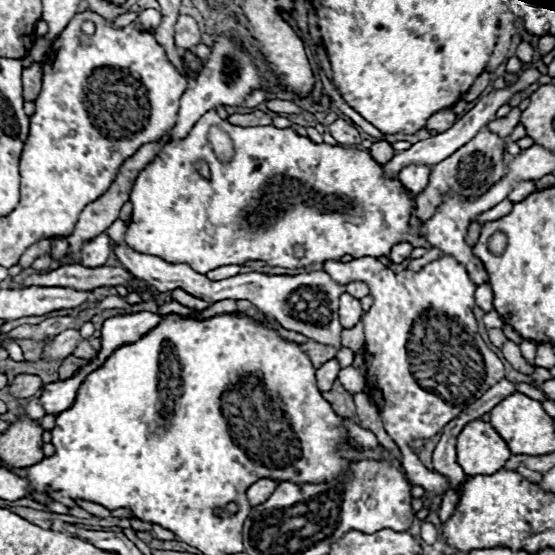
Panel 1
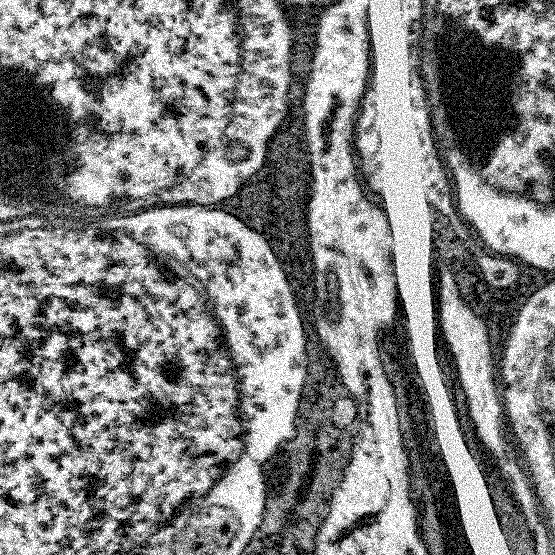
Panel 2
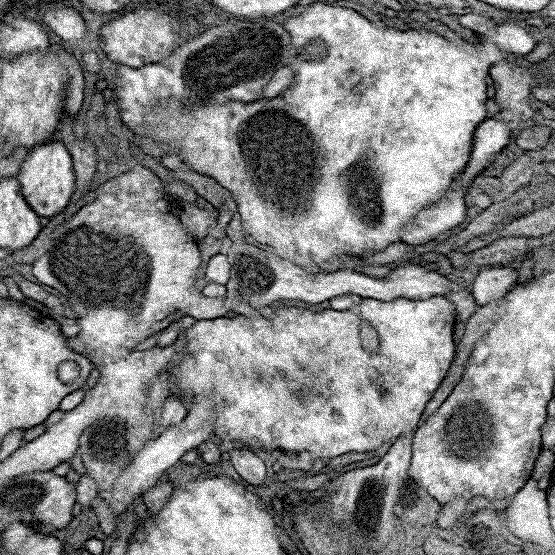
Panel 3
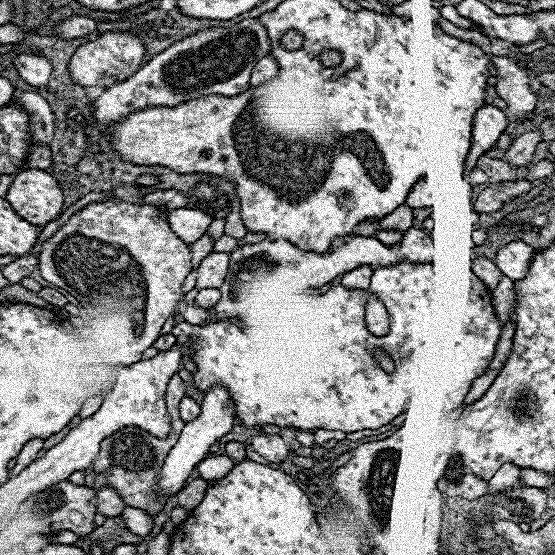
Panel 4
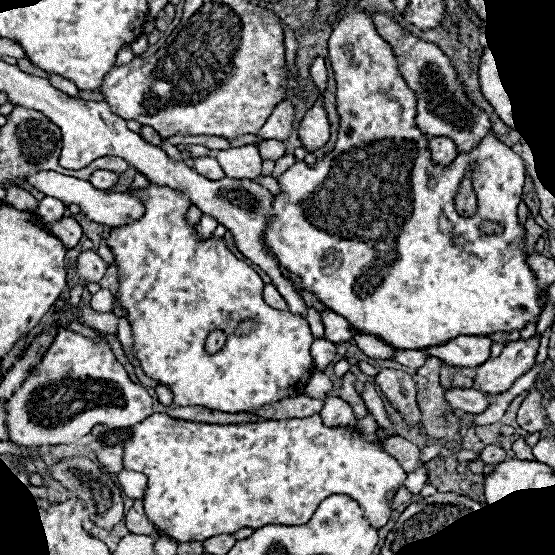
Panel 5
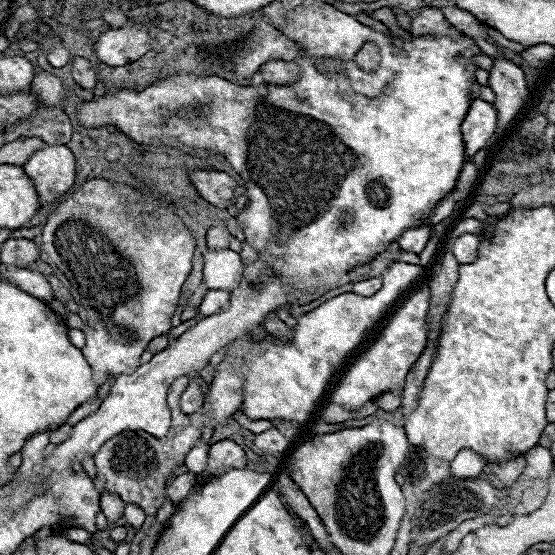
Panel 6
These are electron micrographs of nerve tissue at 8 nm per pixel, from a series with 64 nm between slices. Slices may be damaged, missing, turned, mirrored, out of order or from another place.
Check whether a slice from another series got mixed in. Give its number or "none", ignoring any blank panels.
2

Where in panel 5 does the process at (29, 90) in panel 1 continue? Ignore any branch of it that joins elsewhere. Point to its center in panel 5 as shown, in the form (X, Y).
(219, 546)

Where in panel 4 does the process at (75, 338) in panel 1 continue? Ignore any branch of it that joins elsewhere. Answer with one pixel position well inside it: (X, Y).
(524, 147)

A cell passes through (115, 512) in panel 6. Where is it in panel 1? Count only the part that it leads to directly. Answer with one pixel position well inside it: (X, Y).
(504, 126)

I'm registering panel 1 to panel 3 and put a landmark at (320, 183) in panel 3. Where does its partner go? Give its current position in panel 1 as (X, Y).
(213, 382)

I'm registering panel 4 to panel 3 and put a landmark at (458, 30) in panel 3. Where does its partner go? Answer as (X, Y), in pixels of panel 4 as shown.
(453, 18)

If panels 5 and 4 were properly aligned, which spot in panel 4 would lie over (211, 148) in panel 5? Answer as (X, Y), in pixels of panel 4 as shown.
(190, 294)

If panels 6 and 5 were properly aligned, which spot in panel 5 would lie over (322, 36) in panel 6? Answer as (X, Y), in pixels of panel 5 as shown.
(492, 182)

